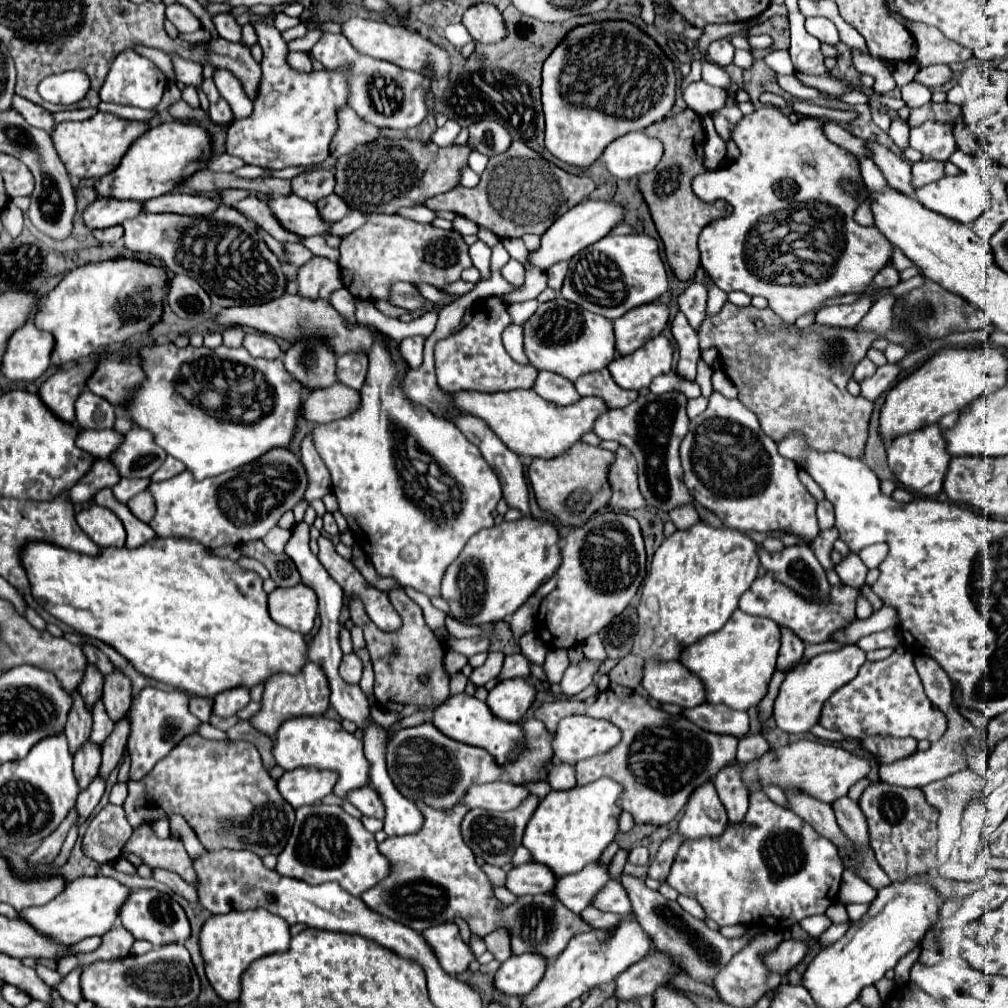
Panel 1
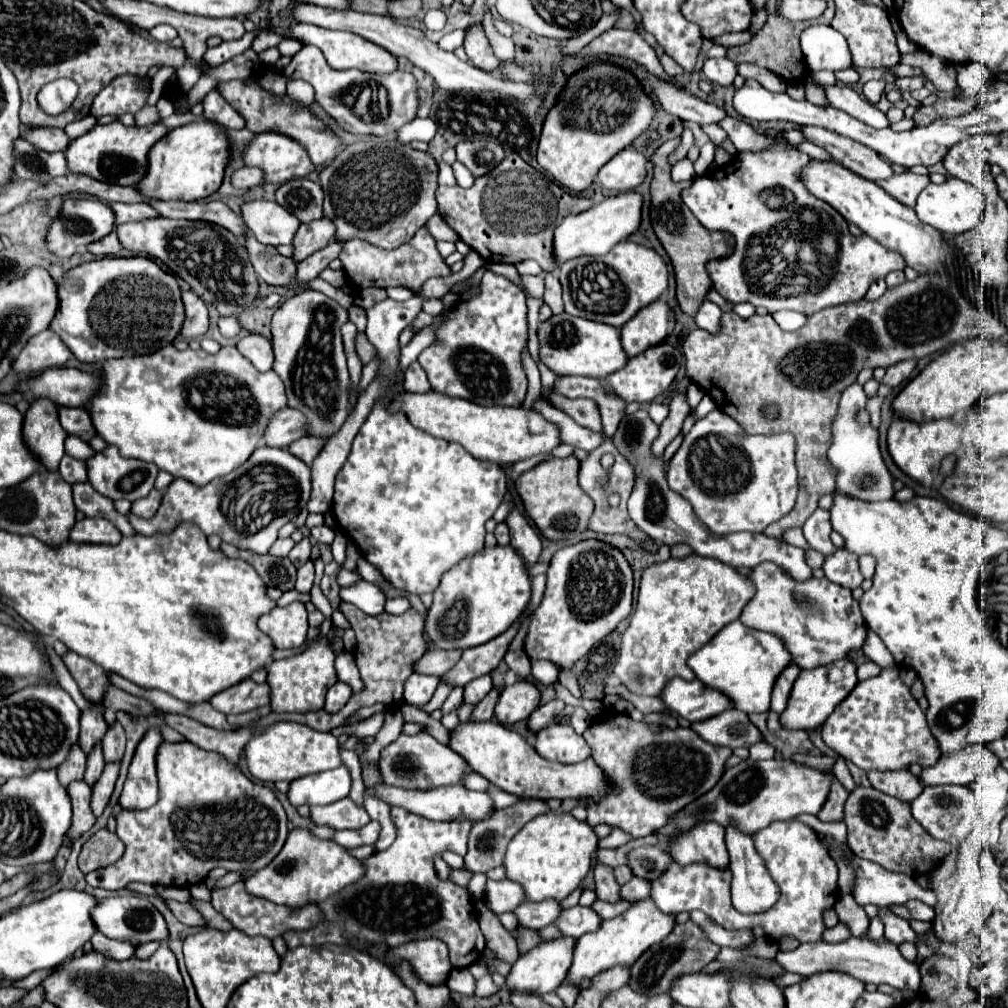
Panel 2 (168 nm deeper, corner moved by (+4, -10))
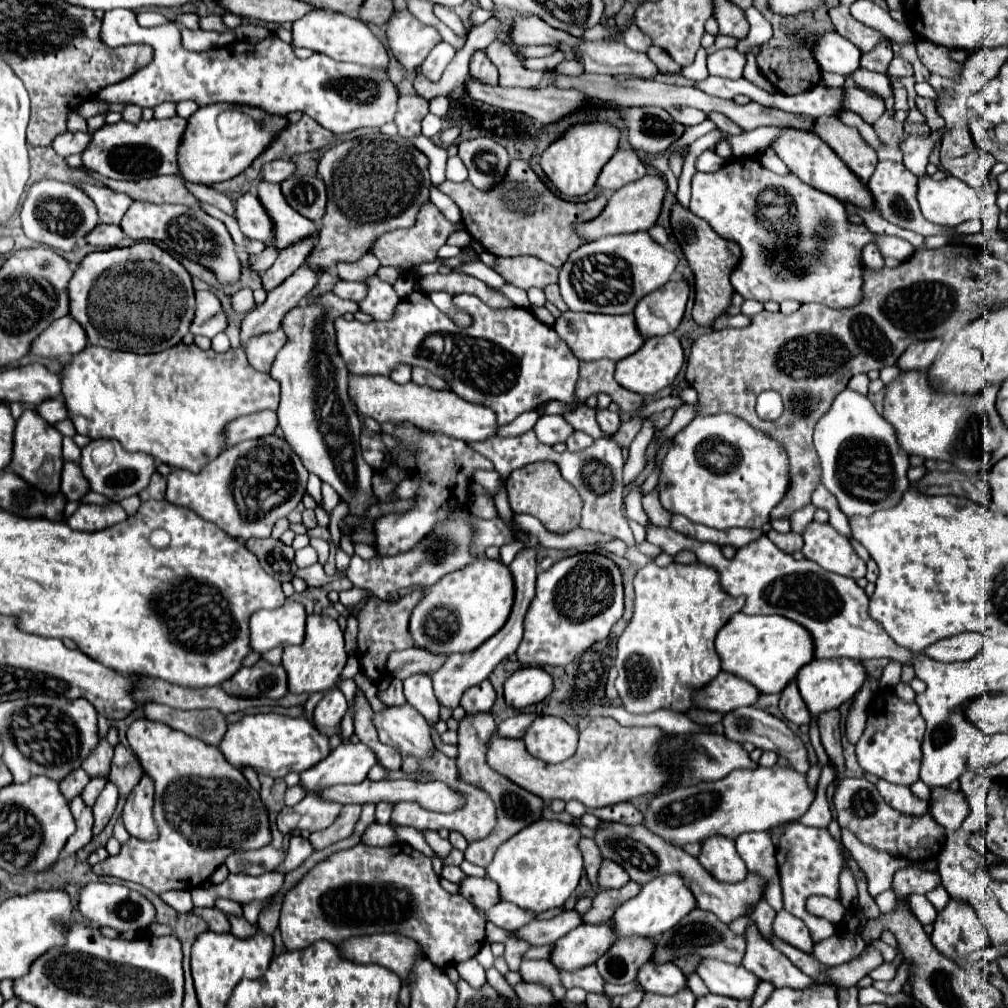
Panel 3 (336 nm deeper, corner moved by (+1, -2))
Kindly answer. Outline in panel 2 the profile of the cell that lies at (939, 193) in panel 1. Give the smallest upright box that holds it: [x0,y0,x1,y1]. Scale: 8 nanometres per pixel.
[915,177,983,235]

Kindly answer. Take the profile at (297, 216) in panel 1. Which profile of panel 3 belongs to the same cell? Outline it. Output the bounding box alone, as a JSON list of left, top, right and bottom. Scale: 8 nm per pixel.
[236,193,274,243]

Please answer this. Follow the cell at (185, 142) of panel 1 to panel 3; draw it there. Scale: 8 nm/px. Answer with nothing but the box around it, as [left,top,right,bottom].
[178,103,286,185]

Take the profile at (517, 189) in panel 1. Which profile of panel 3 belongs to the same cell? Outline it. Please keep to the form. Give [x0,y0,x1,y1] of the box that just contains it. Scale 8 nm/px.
[438,159,606,267]

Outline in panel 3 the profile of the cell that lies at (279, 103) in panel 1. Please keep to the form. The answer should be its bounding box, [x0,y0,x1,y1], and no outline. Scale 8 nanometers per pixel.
[176,13,200,29]

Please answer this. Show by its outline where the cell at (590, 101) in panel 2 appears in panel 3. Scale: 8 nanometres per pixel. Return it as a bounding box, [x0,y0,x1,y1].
[540,123,620,201]

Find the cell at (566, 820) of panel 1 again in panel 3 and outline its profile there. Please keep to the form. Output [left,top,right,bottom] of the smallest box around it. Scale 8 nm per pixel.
[486,819,584,913]

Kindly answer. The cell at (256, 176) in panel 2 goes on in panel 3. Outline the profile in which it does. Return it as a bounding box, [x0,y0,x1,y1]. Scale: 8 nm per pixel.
[262,159,294,183]

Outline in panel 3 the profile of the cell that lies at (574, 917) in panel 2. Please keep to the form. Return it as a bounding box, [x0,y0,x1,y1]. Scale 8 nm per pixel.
[514,909,584,945]

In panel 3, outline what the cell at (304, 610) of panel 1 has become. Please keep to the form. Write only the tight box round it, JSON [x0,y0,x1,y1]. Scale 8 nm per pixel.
[250,601,306,653]

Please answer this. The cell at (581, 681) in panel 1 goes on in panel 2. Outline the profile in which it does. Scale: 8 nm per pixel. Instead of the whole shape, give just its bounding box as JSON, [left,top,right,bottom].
[527,699,565,733]

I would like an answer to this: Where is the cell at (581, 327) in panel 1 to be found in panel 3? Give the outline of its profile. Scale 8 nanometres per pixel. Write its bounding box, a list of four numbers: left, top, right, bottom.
[554,311,644,361]

